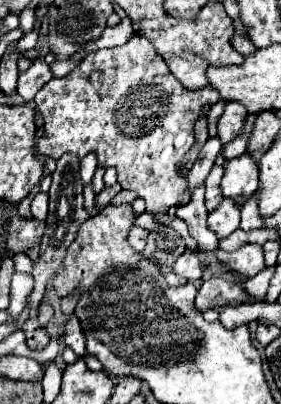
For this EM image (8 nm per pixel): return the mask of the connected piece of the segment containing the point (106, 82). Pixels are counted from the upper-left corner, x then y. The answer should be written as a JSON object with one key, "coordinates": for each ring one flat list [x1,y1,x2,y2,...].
{"coordinates":[[138,34,122,46,98,50,90,56,88,64,90,70,86,62,82,62,64,78,52,78,36,94,36,108,44,118,44,142,38,142,38,152,54,160,66,152,78,154,80,158,88,152,96,152,100,166,114,166,118,170,118,182,124,190,138,192,138,196,146,202,146,212,168,212,168,208,178,204,186,188,186,180,176,170,178,162,194,144,194,124,202,106,220,100,218,90,210,86,202,90,184,88,172,76,164,58,154,50,150,40]]}

